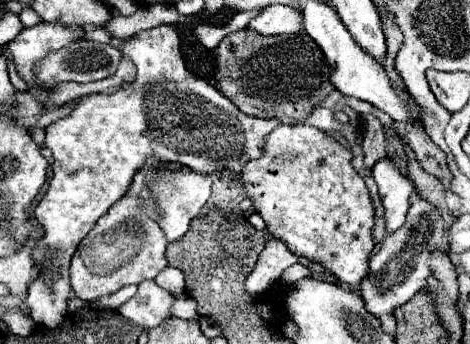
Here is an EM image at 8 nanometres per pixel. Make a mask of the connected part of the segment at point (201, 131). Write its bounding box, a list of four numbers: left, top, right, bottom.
[24,24,278,328]

